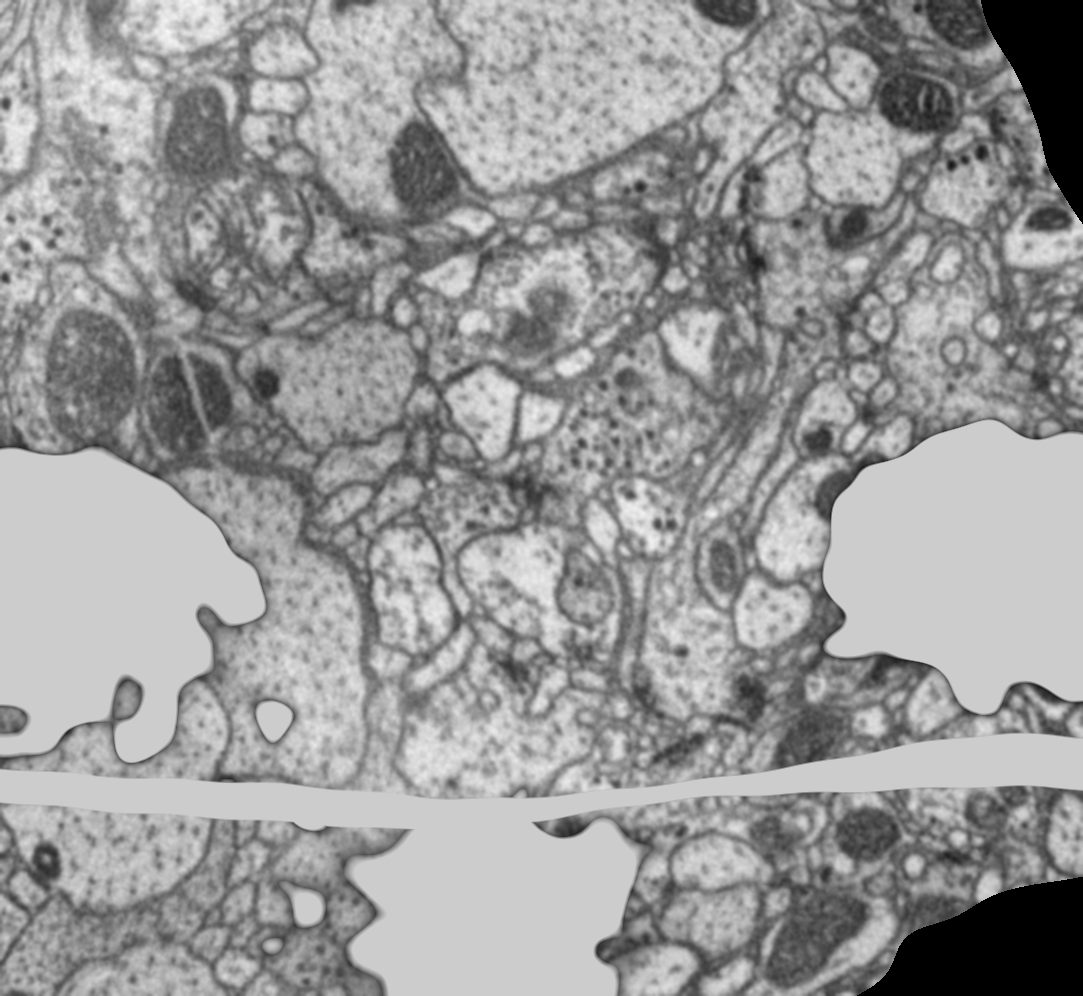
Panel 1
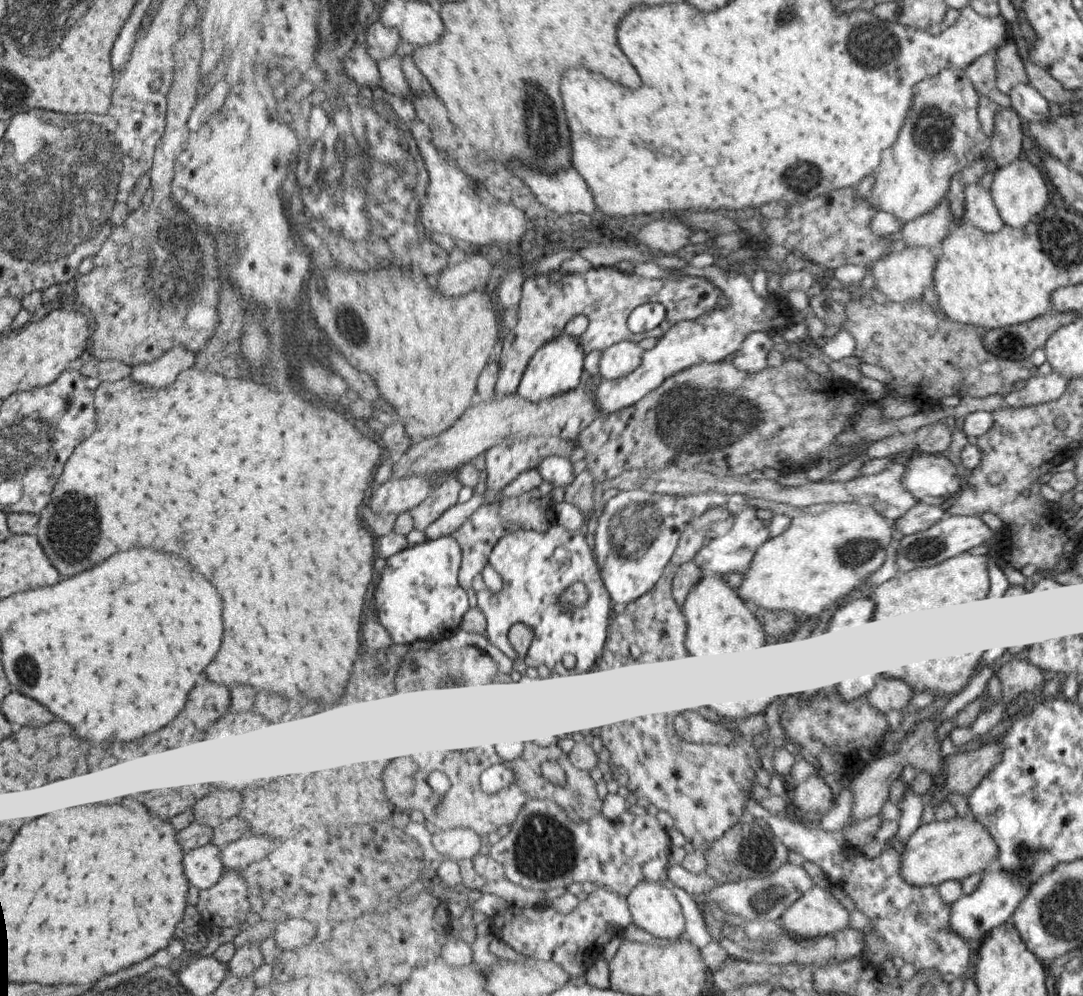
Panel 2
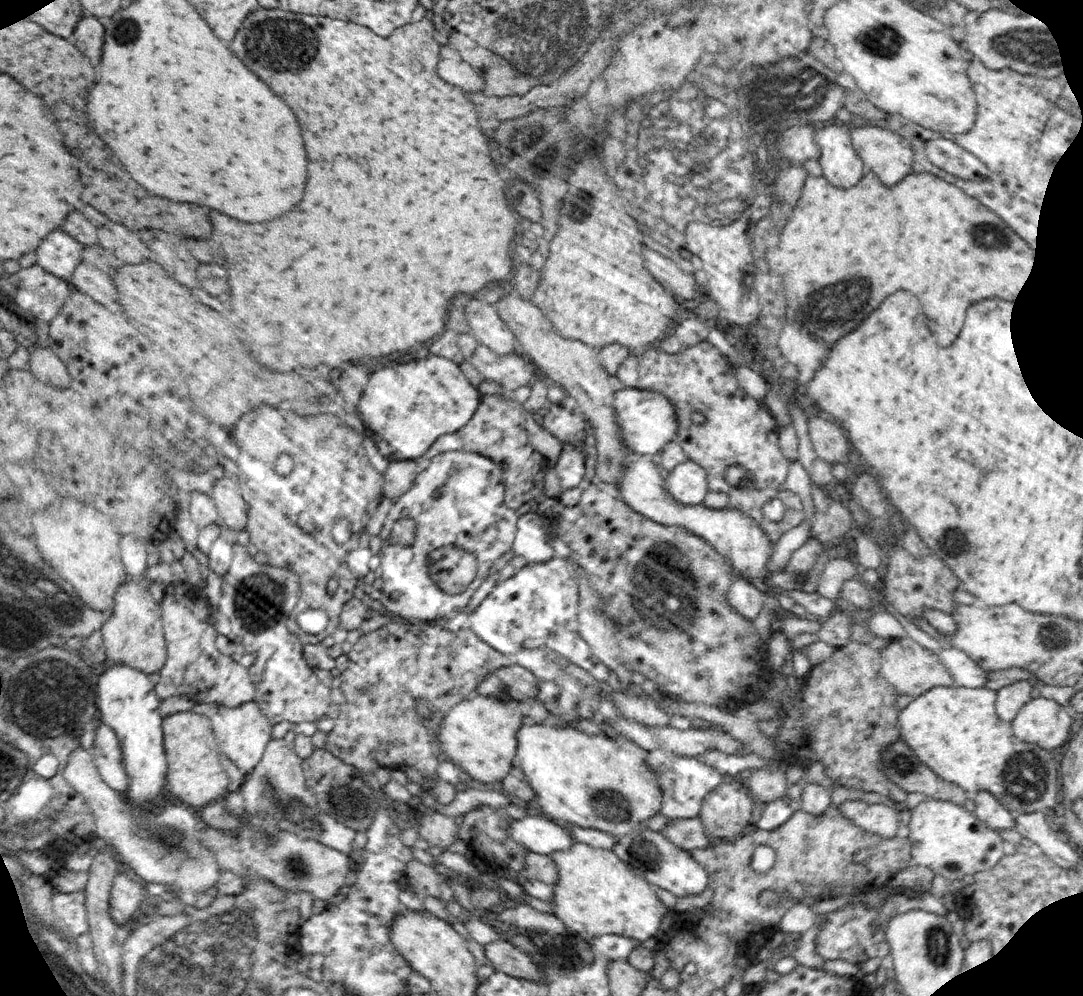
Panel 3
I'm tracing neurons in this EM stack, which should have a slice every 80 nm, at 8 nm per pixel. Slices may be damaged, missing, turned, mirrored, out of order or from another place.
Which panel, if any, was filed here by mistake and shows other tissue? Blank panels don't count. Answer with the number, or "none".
none

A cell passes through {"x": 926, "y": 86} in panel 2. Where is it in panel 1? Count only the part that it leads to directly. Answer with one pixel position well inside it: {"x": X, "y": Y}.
{"x": 755, "y": 100}

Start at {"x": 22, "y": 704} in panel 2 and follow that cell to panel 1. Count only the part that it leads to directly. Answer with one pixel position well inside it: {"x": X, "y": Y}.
{"x": 23, "y": 887}

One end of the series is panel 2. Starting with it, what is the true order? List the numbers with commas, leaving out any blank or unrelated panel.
2, 3, 1

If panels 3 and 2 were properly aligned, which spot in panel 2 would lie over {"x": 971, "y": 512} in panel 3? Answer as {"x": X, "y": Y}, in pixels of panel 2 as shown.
{"x": 784, "y": 154}

